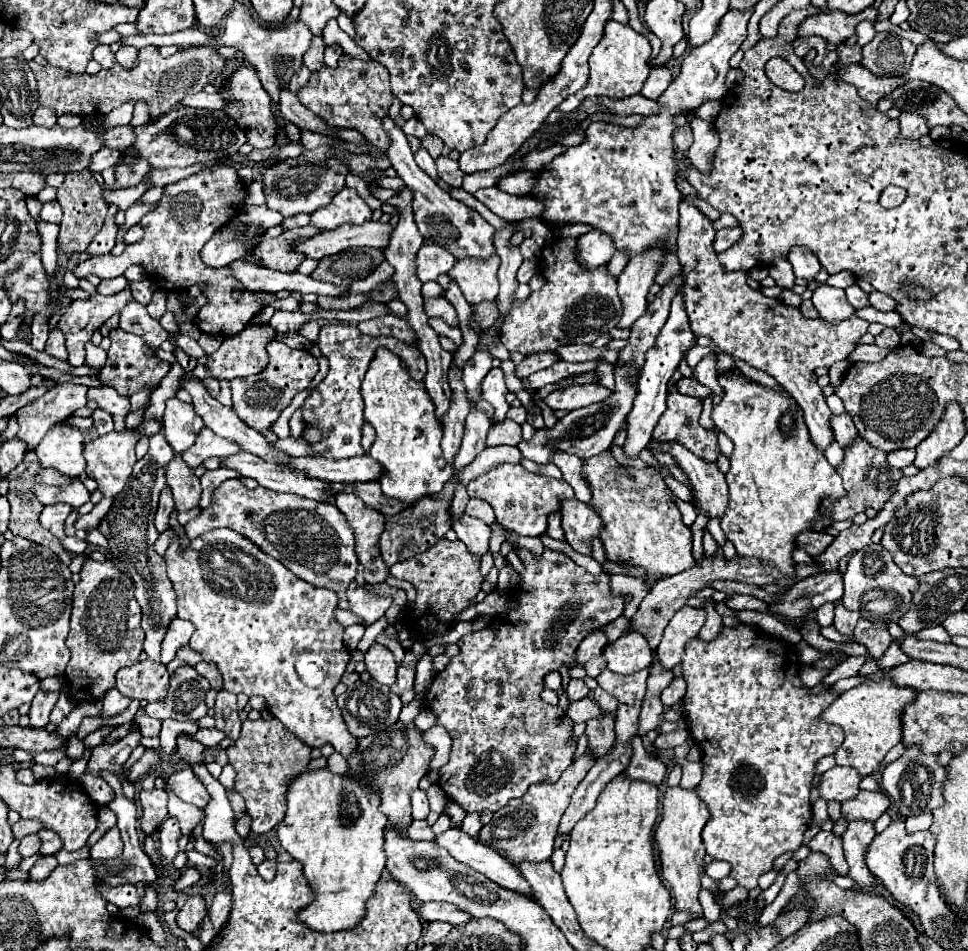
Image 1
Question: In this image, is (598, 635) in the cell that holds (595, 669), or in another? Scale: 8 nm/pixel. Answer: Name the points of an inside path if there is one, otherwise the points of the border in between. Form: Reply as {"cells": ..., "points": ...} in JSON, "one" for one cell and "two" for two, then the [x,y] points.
{"cells":"two","points":[[585,667],[586,662],[590,661],[590,658],[603,654]]}

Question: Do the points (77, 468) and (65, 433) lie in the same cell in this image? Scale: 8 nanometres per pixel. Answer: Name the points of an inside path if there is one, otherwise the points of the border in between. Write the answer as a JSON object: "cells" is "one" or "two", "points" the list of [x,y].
{"cells":"one","points":[[62,453]]}

